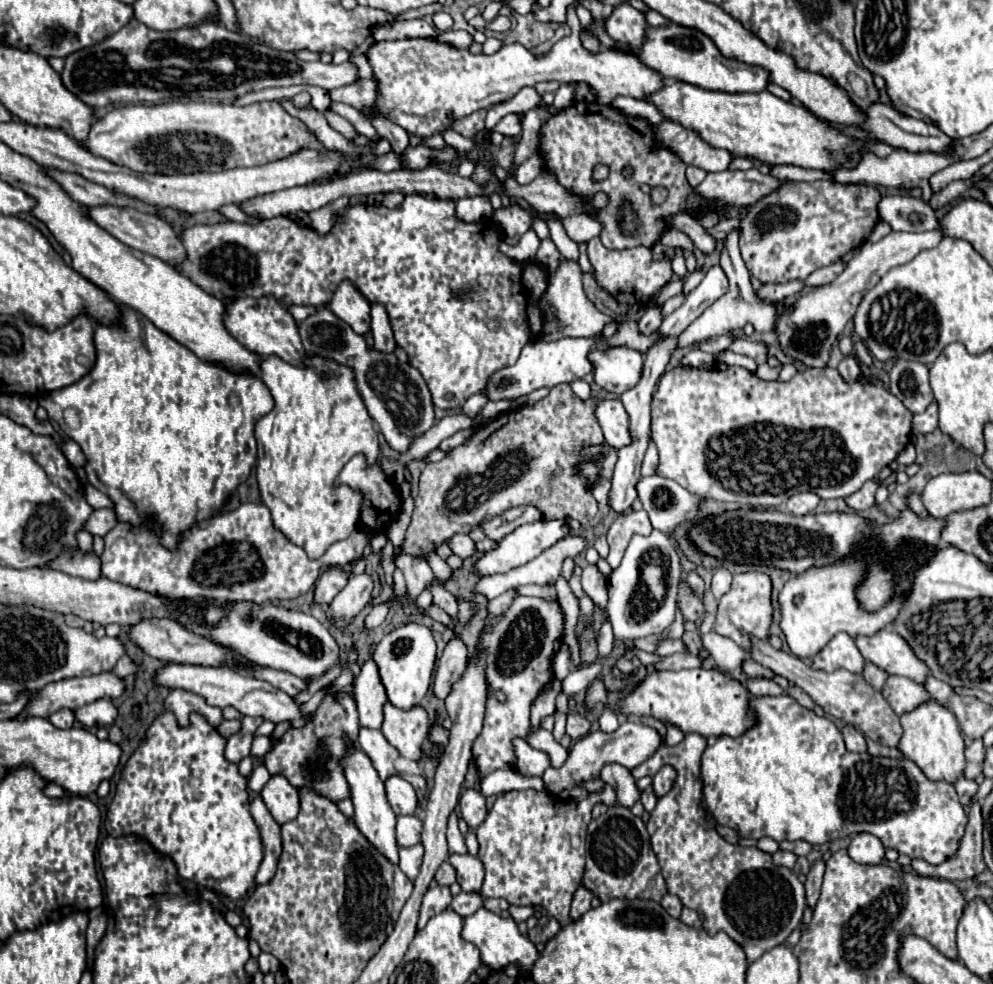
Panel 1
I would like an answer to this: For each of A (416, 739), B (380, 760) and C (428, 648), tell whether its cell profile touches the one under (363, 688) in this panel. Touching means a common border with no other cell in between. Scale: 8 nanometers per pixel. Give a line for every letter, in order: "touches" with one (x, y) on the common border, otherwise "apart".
A: touches (382, 713)
B: touches (370, 727)
C: touches (379, 675)

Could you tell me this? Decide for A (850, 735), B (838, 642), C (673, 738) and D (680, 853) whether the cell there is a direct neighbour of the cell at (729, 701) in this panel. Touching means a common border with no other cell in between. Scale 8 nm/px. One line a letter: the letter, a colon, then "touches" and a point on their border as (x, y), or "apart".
A: apart
B: apart
C: touches (677, 727)
D: touches (698, 733)

